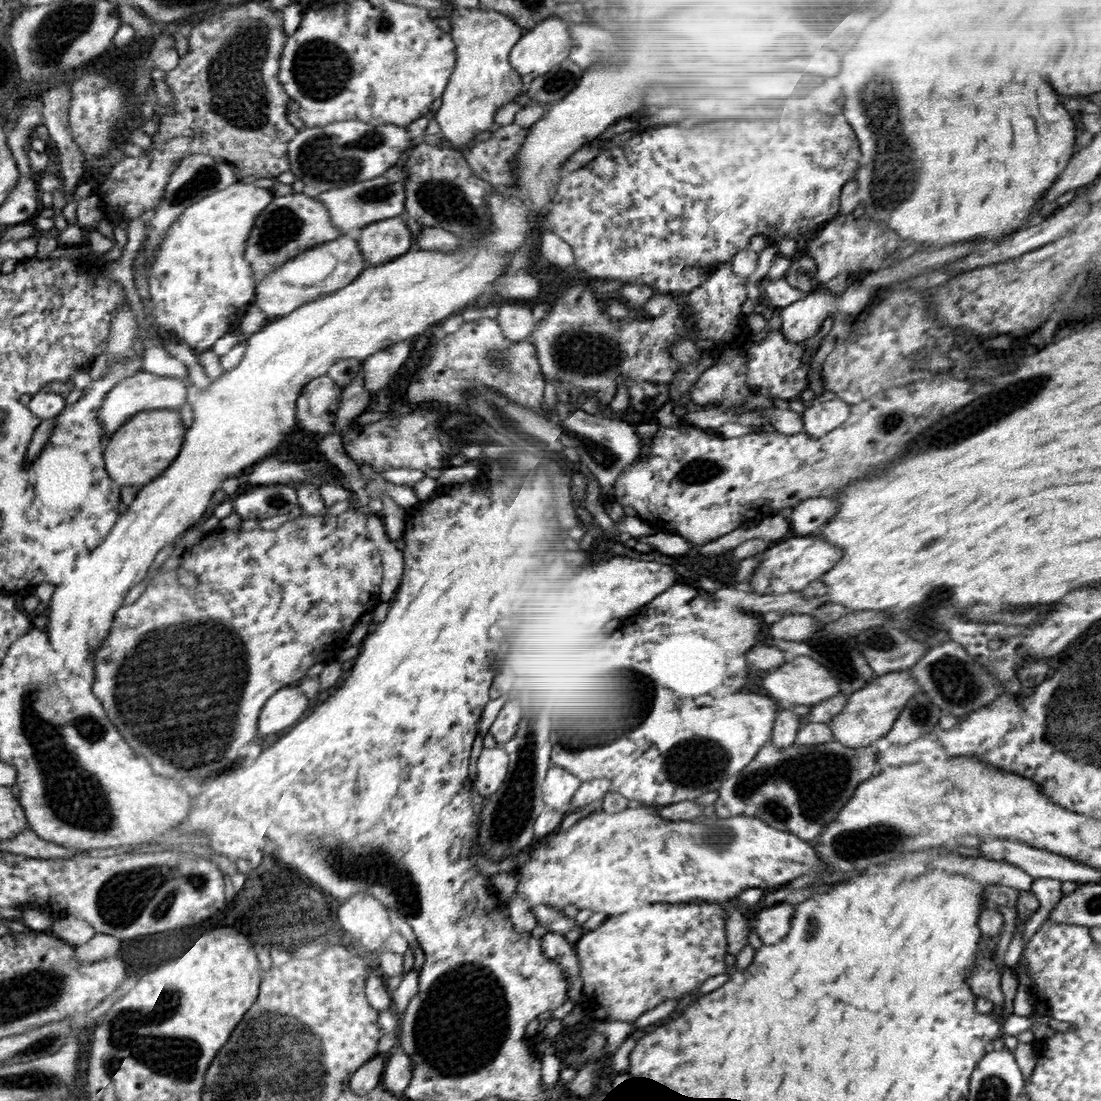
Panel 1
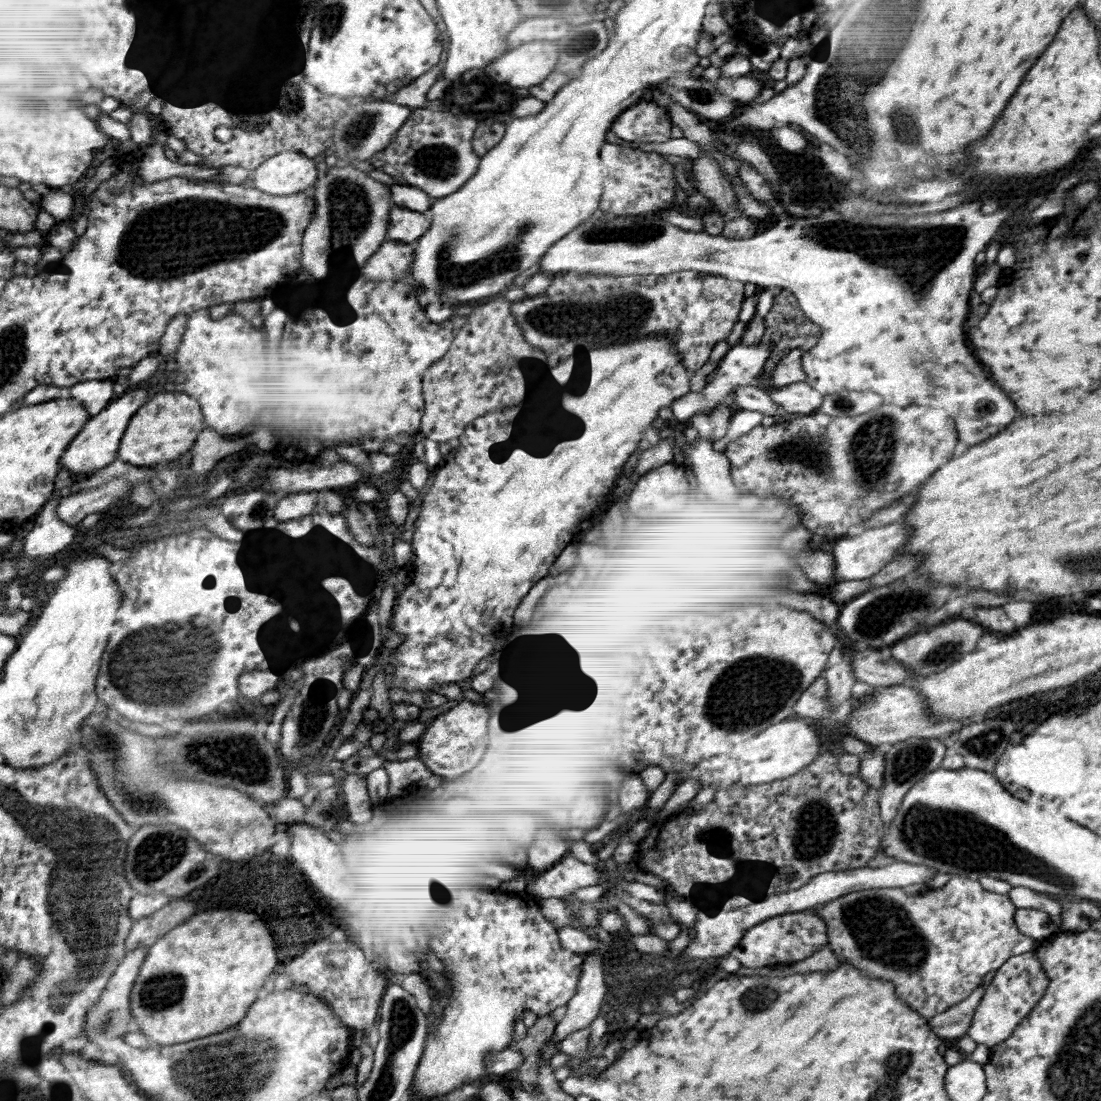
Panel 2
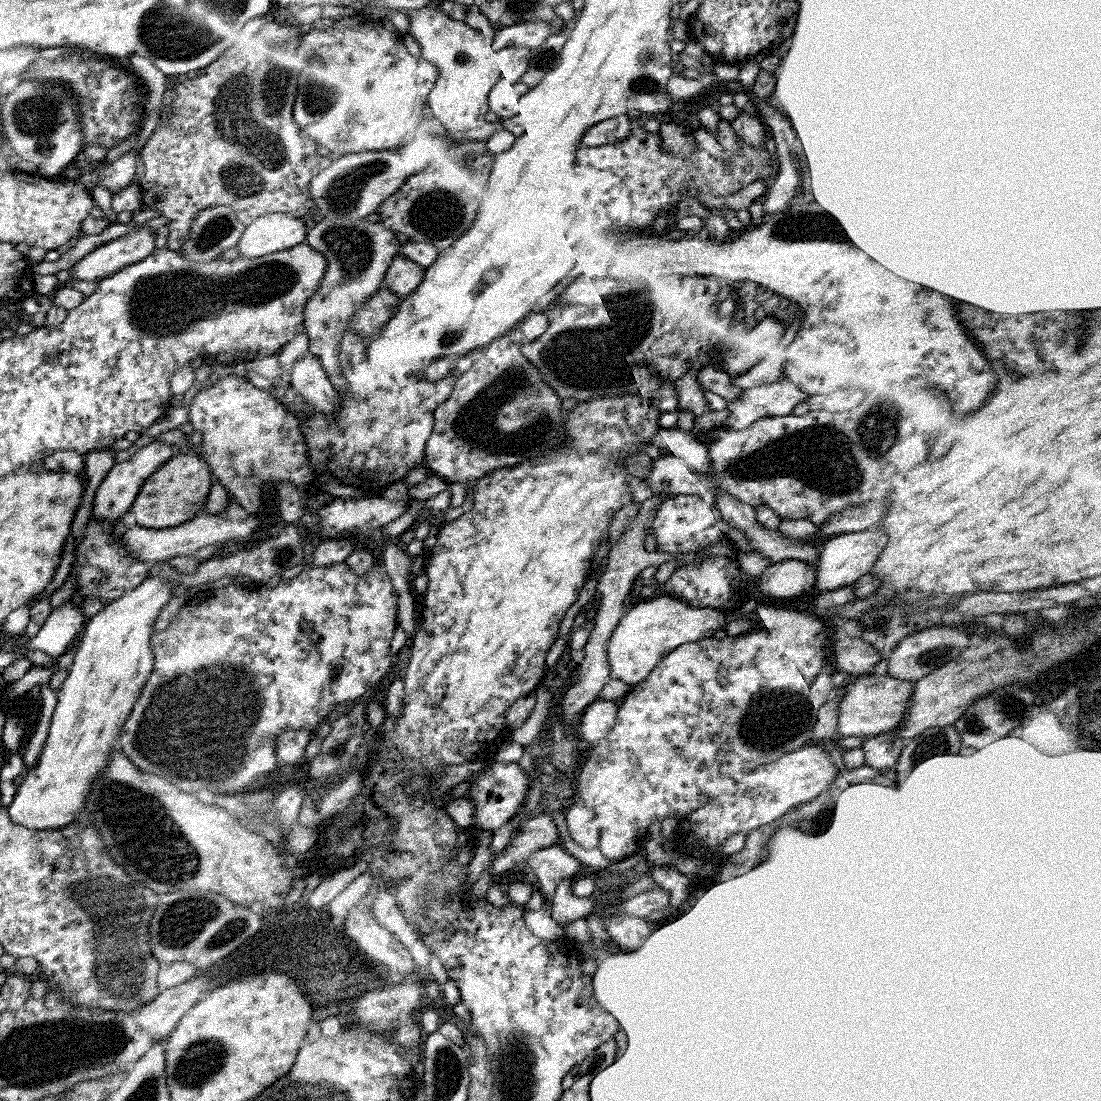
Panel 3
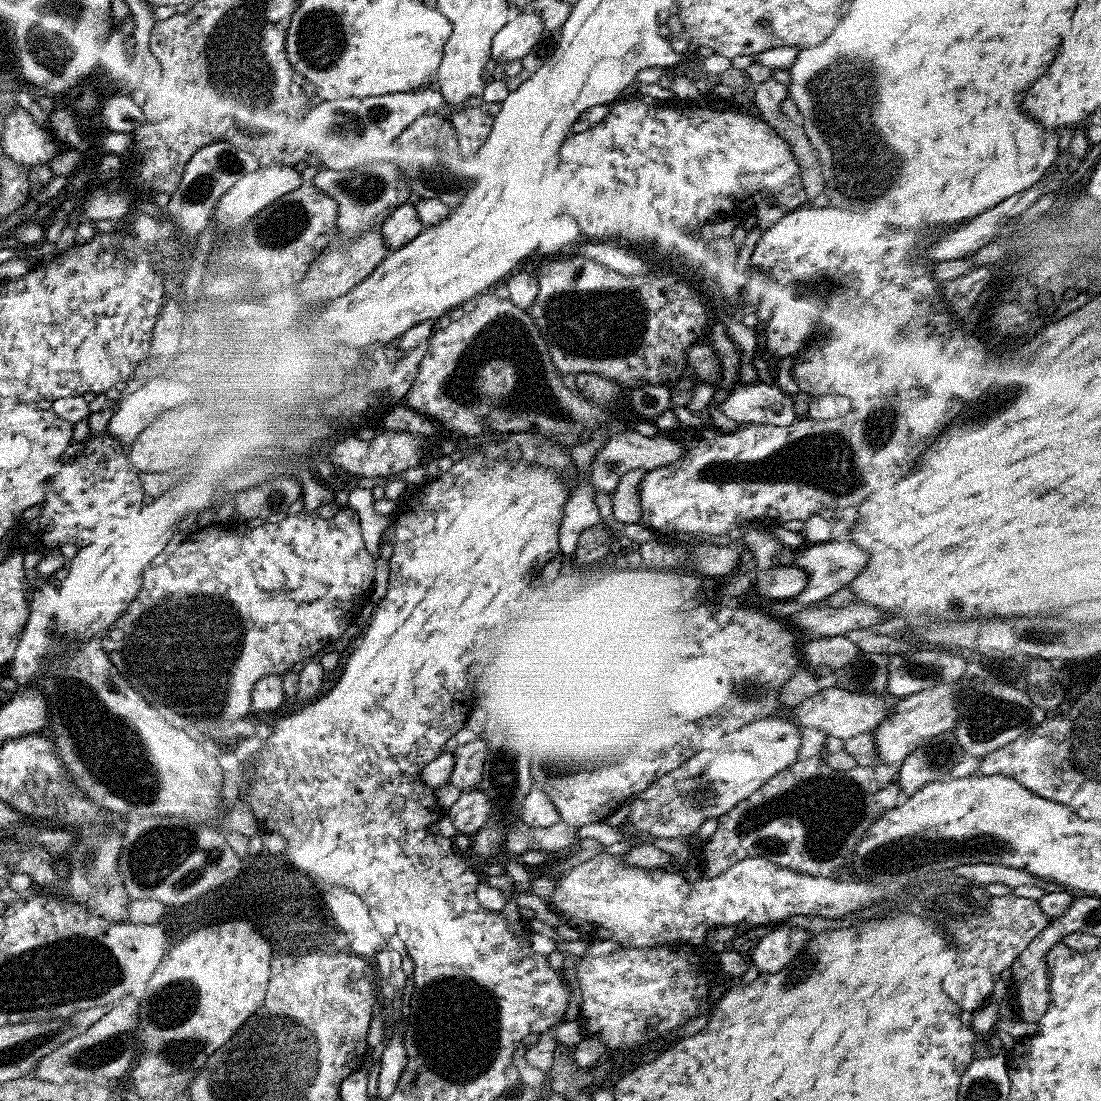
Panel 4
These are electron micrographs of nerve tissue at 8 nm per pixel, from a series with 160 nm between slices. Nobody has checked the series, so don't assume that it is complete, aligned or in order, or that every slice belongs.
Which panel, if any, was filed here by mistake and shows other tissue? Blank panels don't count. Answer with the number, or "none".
none

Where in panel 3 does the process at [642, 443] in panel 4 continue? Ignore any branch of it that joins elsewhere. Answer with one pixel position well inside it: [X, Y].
[678, 475]

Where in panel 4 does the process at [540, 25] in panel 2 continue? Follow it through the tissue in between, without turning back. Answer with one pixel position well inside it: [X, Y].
[557, 13]

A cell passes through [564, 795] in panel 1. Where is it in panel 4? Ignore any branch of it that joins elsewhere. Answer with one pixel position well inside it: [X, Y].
[540, 813]

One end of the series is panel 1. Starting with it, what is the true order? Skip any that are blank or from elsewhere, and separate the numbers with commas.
1, 4, 3, 2

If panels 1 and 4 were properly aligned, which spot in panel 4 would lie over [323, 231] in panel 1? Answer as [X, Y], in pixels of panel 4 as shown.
[339, 218]

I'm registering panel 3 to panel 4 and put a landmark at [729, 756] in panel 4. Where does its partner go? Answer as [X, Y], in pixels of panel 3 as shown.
[752, 784]

